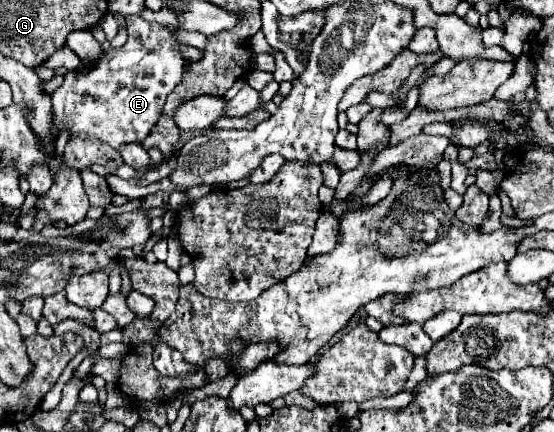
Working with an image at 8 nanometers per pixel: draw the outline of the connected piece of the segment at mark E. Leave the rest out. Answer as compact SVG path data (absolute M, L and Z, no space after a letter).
M128 16L128 42L116 50L104 54L104 58L88 68L86 72L70 70L64 76L62 86L52 94L52 118L56 128L64 128L74 136L90 136L98 138L104 144L120 150L126 144L140 144L156 126L162 116L162 108L166 104L168 94L182 82L182 76L190 64L188 58L180 52L178 38L164 26L146 22L140 16Z

